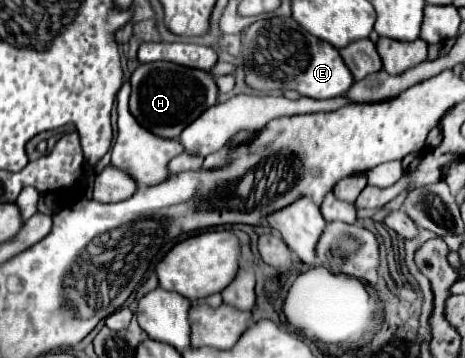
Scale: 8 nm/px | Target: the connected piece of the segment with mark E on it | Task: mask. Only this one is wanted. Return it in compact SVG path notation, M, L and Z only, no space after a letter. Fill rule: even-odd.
M267 17L261 21L255 21L249 25L249 29L241 35L241 45L245 53L245 85L253 91L287 91L295 89L299 95L313 97L313 99L331 99L343 95L353 85L353 75L343 63L339 51L329 45L327 41L321 41L313 37L311 33L303 31L299 23L295 23L293 17ZM281 27L291 27L293 35L287 35L287 39L281 35Z

